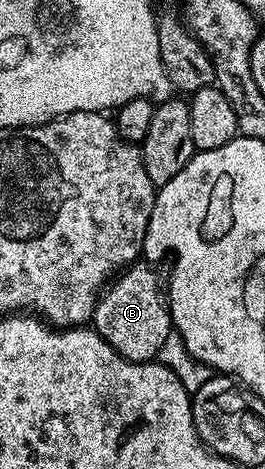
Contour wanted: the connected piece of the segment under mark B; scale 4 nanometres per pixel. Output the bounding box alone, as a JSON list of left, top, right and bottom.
[93,263,173,361]

